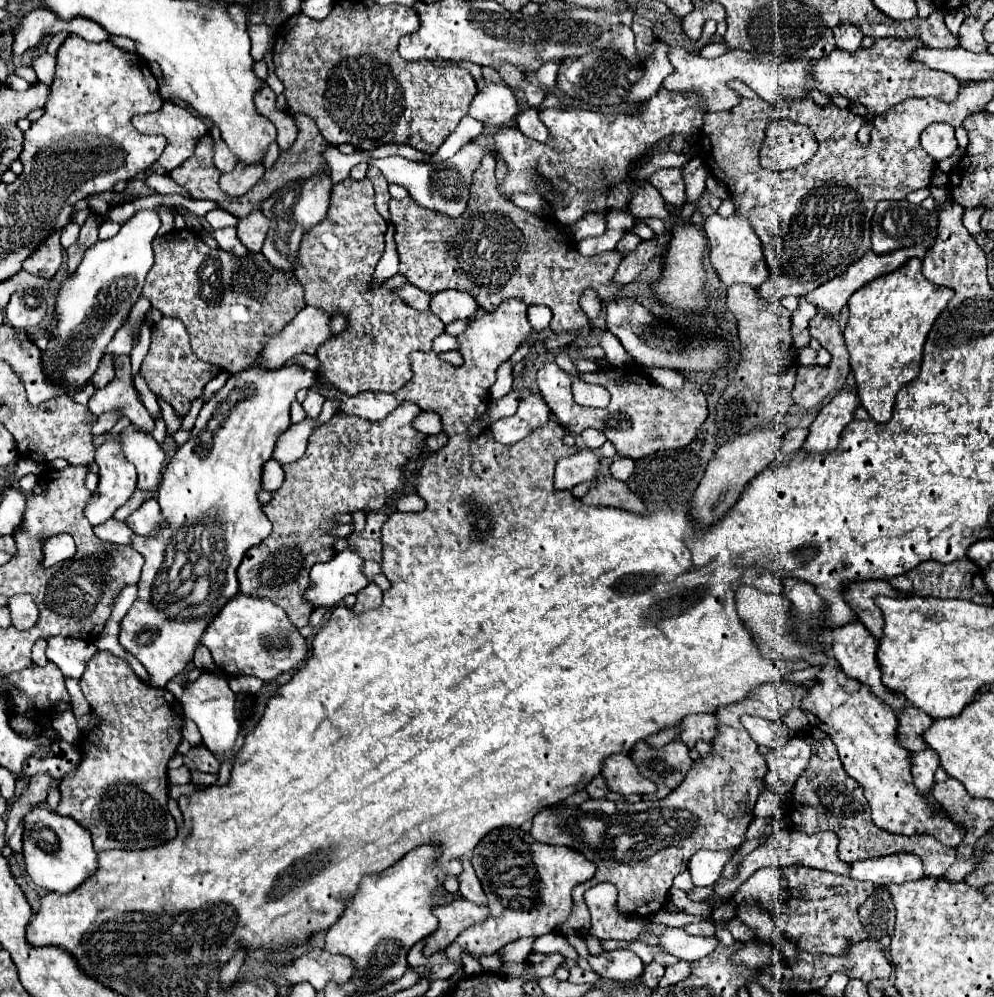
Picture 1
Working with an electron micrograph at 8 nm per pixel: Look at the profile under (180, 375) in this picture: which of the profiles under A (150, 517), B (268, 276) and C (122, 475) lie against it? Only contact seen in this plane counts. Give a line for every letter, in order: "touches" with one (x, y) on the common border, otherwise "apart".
A: apart
B: touches (190, 344)
C: apart

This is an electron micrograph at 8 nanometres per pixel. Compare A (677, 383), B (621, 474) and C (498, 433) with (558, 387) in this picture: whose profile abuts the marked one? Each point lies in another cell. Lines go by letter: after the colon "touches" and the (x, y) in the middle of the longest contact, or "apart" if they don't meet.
A: touches (663, 386)
B: touches (626, 457)
C: touches (545, 400)

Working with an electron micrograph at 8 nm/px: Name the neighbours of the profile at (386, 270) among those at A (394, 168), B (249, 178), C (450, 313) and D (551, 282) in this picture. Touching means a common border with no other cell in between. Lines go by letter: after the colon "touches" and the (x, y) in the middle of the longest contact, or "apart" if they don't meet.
A: apart
B: apart
C: apart
D: touches (396, 247)

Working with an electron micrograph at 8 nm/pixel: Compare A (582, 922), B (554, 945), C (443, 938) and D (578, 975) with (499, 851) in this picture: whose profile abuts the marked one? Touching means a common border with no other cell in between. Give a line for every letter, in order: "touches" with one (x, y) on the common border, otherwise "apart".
A: touches (572, 907)
B: touches (545, 934)
C: touches (468, 928)
D: apart

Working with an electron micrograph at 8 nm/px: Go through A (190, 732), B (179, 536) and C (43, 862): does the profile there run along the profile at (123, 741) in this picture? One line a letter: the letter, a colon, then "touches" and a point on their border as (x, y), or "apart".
A: touches (181, 728)
B: touches (155, 686)
C: touches (81, 826)

